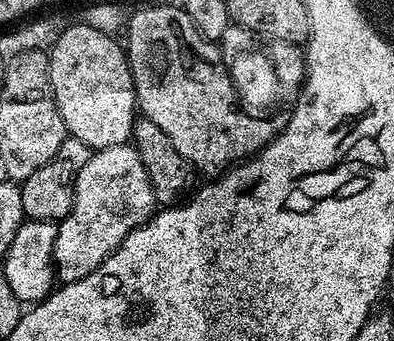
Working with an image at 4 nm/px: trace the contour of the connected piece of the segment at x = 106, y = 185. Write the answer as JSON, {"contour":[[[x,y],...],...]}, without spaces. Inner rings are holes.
{"contour":[[[127,143],[95,149],[86,166],[78,170],[78,178],[74,186],[74,206],[70,214],[66,214],[66,218],[56,224],[52,263],[57,277],[65,284],[86,278],[86,274],[93,272],[110,253],[116,251],[118,245],[139,224],[145,224],[151,218],[156,207],[154,190],[150,186],[146,166],[142,166],[142,158],[138,158],[138,150],[135,146]]]}

